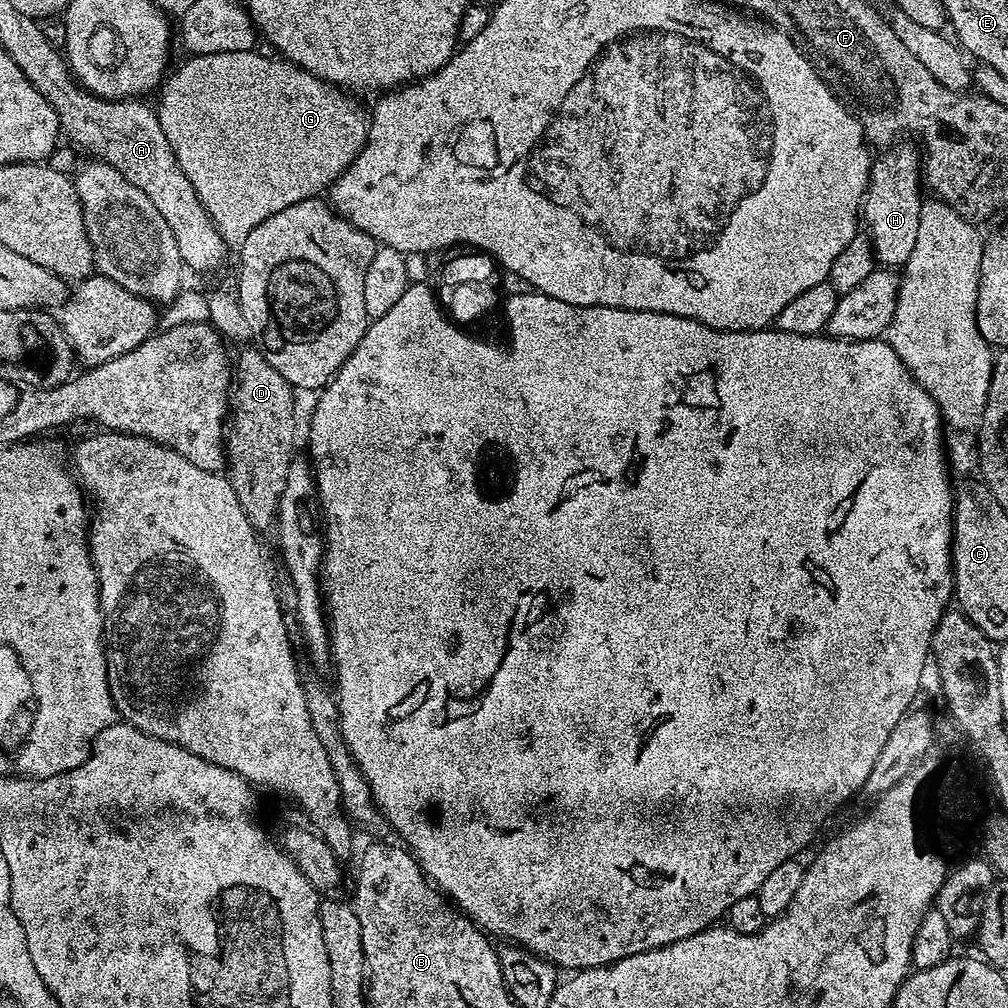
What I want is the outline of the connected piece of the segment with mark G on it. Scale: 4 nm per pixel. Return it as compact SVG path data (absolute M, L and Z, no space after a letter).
M253 50L251 52L219 52L201 56L189 55L187 59L188 61L181 68L173 67L161 83L158 89L160 104L158 103L156 113L162 122L162 130L166 133L166 138L178 158L178 166L182 166L186 178L190 178L202 206L210 214L214 226L222 234L225 245L229 249L241 248L246 242L246 237L250 235L250 230L254 230L254 226L266 222L266 218L278 214L278 210L286 210L286 206L294 206L303 200L319 197L321 193L331 188L332 181L337 180L358 158L358 154L368 140L369 113L365 109L363 112L352 101L355 99L349 93L337 88L335 84L327 84L326 81L320 80L296 64L288 63L283 58L271 60L270 57L263 56L260 50Z

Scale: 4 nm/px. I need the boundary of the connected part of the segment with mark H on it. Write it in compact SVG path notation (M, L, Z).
M896 142L885 147L881 151L884 153L873 159L862 205L862 224L868 227L866 235L872 241L876 263L892 270L905 264L914 250L922 203L922 152L915 143L904 143Z

